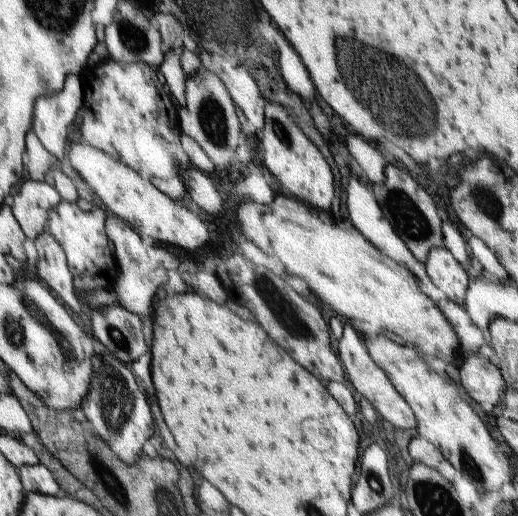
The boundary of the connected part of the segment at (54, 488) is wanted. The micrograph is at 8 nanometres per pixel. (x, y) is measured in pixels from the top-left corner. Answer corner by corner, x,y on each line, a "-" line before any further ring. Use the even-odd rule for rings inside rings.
24,464
16,468
22,483
22,492
39,492
53,497
65,496
60,485
55,481
54,475
42,464

